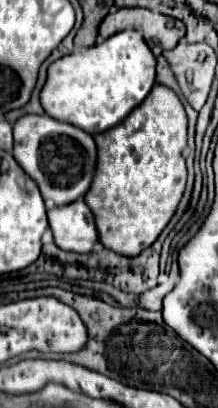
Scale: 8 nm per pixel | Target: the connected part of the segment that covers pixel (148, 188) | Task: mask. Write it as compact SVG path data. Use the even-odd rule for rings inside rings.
M156 85L148 97L118 125L94 135L98 147L96 177L84 201L96 219L100 243L118 255L140 255L172 219L186 187L186 127L188 119L178 95Z

